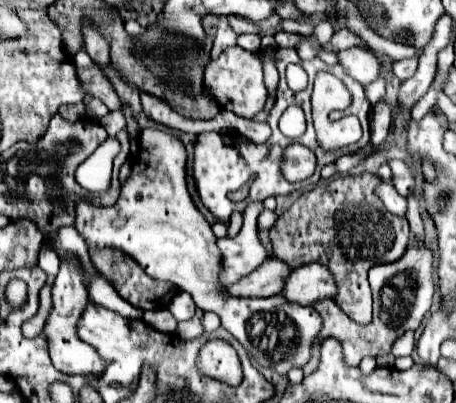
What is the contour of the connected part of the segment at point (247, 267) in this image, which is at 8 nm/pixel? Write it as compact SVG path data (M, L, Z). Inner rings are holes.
M253 204L245 210L245 222L235 238L219 238L221 250L221 284L229 286L253 272L265 258L267 252L257 238L257 216L263 204Z

